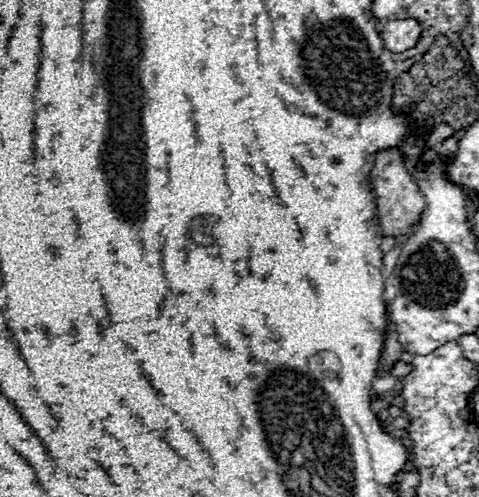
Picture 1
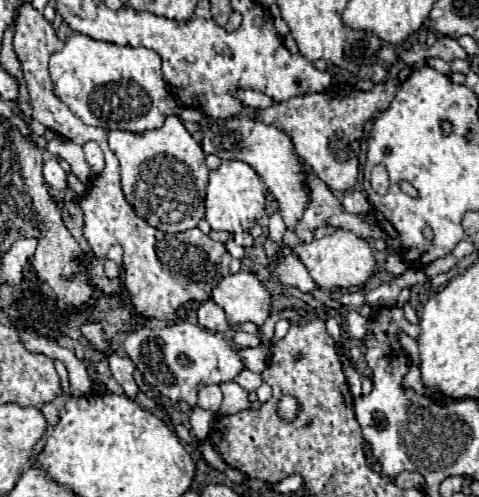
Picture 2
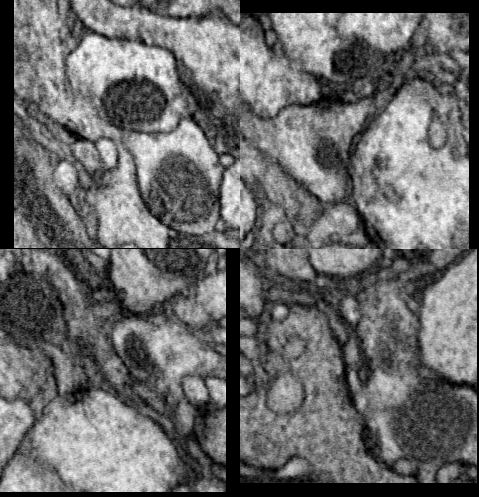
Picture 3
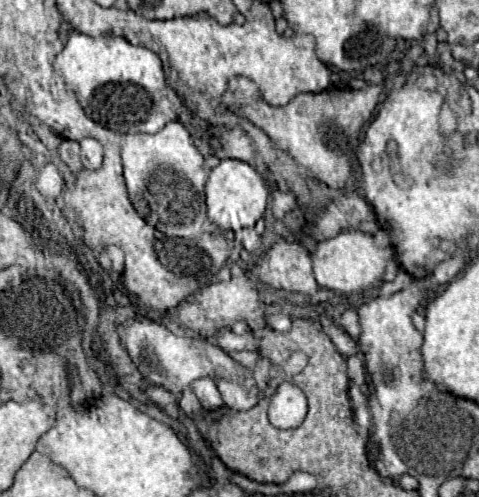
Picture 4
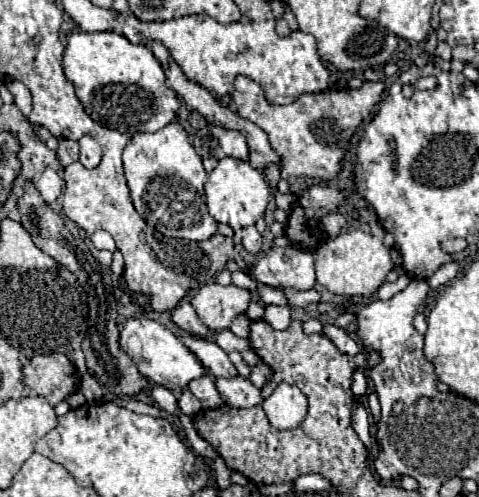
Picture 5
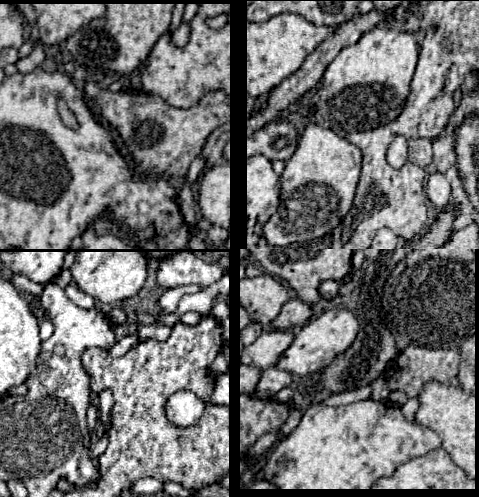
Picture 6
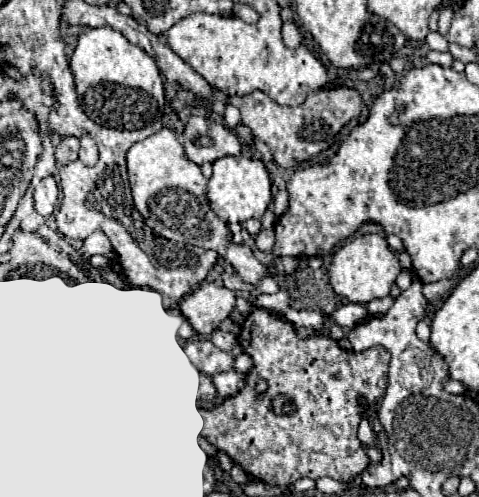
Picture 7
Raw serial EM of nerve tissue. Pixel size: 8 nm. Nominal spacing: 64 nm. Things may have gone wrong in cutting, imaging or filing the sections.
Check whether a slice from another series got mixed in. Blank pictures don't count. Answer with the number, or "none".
1

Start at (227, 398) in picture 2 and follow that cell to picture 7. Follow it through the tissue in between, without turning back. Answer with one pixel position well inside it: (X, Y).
(229, 384)

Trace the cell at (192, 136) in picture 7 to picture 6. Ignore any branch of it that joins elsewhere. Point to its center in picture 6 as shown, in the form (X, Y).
(277, 141)

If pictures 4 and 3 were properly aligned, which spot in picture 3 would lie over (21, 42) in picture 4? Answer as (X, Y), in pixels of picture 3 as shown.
(35, 41)

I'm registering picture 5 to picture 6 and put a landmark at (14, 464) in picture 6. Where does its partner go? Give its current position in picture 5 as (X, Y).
(453, 461)

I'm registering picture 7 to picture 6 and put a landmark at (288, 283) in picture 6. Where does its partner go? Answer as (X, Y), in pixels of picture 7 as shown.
(186, 291)

